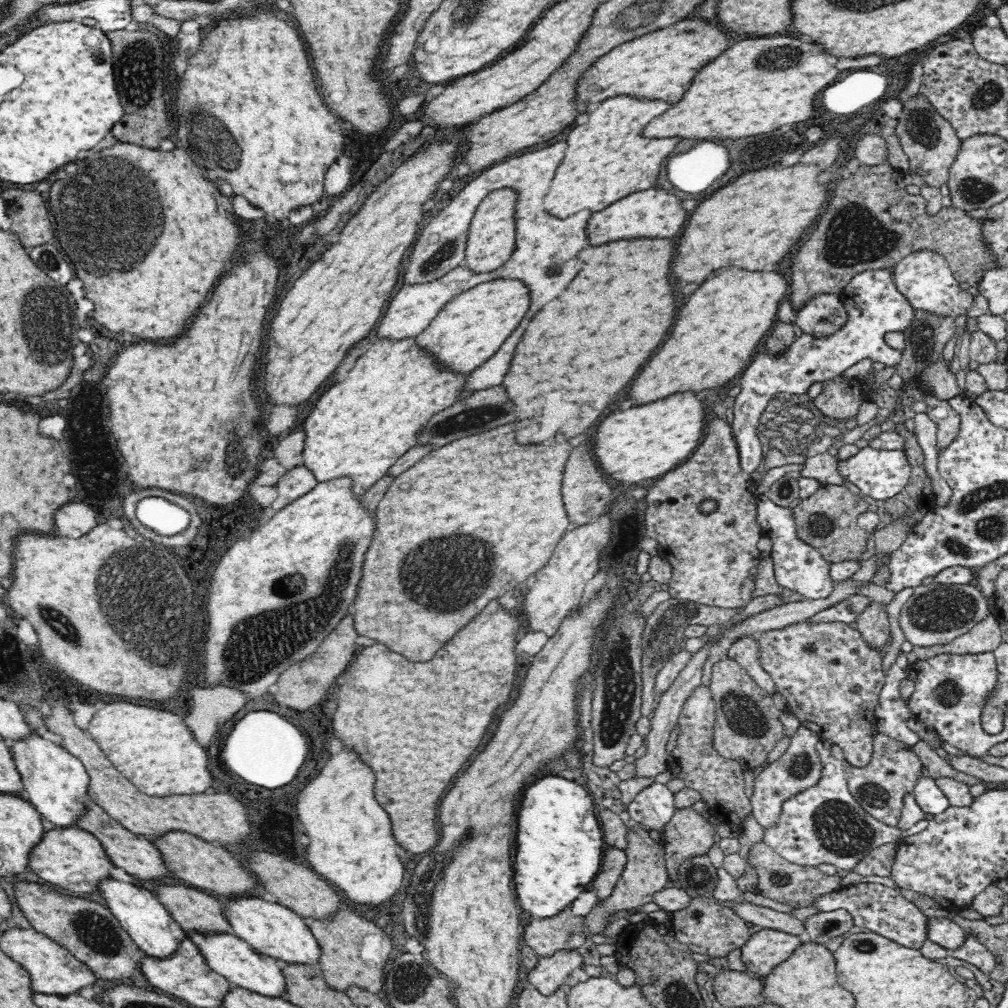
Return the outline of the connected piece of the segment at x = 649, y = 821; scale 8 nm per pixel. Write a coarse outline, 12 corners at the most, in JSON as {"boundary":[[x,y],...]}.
{"boundary":[[653,783],[626,806],[644,830],[660,831],[675,813],[674,793]]}

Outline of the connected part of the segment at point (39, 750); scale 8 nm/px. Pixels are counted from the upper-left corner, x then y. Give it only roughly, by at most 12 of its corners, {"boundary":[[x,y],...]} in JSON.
{"boundary":[[30,732],[7,741],[20,795],[56,826],[89,800],[79,758]]}

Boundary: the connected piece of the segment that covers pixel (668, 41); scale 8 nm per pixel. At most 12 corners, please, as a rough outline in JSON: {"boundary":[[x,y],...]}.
{"boundary":[[683,19],[598,58],[578,78],[582,112],[618,96],[674,104],[732,44]]}

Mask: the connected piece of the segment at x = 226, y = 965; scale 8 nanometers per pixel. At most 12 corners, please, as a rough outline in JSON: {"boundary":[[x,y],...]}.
{"boundary":[[186,930],[232,985],[283,997],[275,958],[234,934]]}

